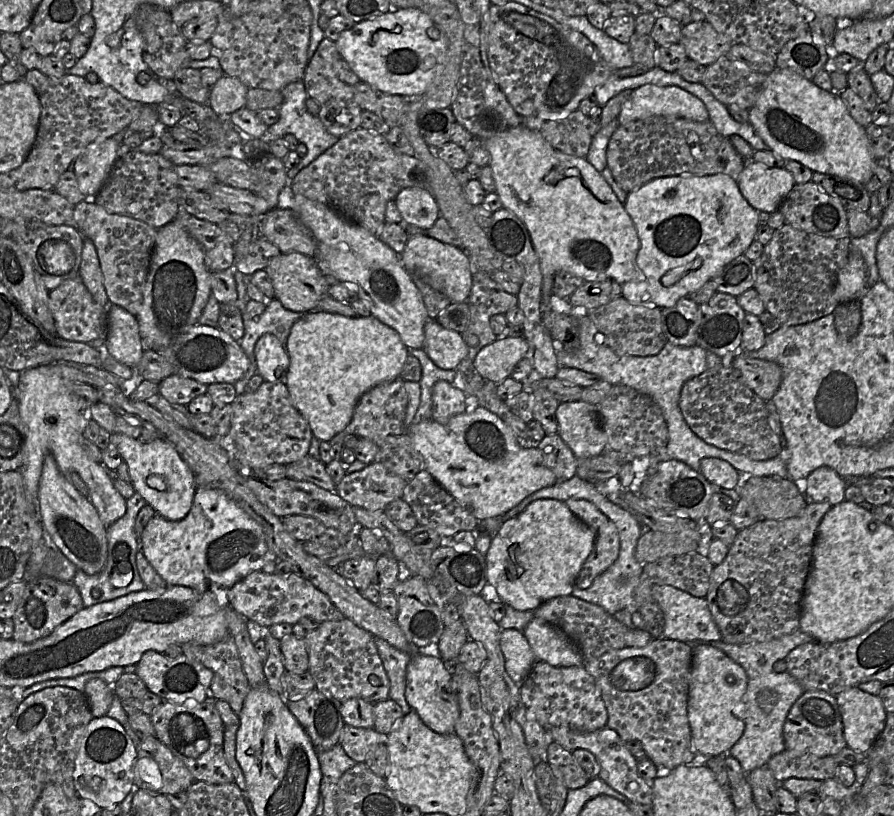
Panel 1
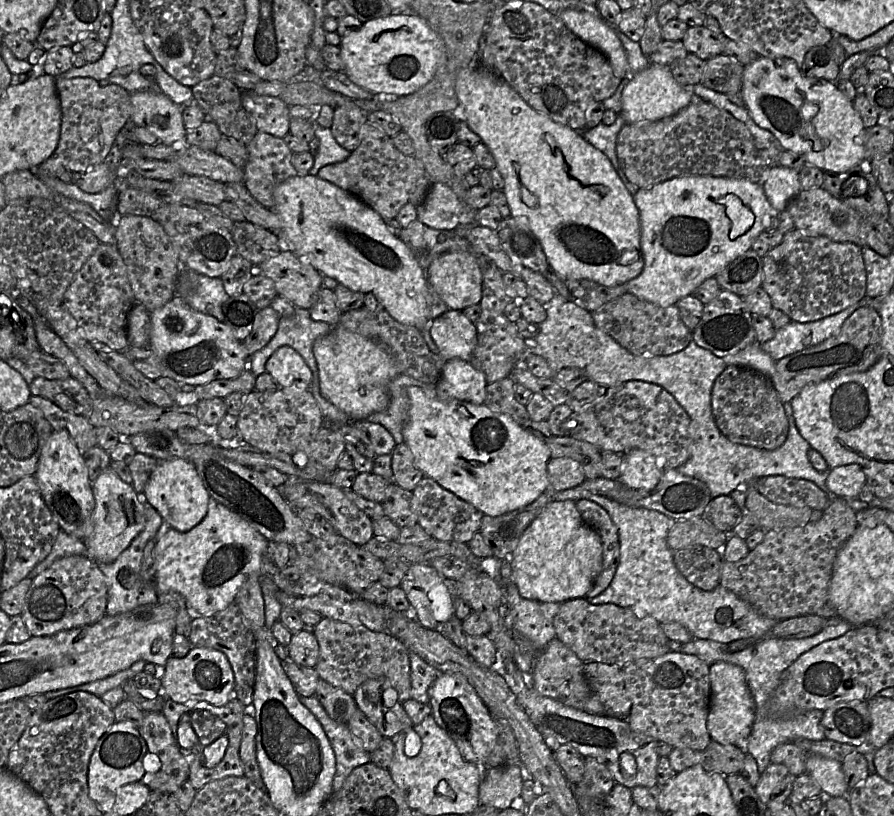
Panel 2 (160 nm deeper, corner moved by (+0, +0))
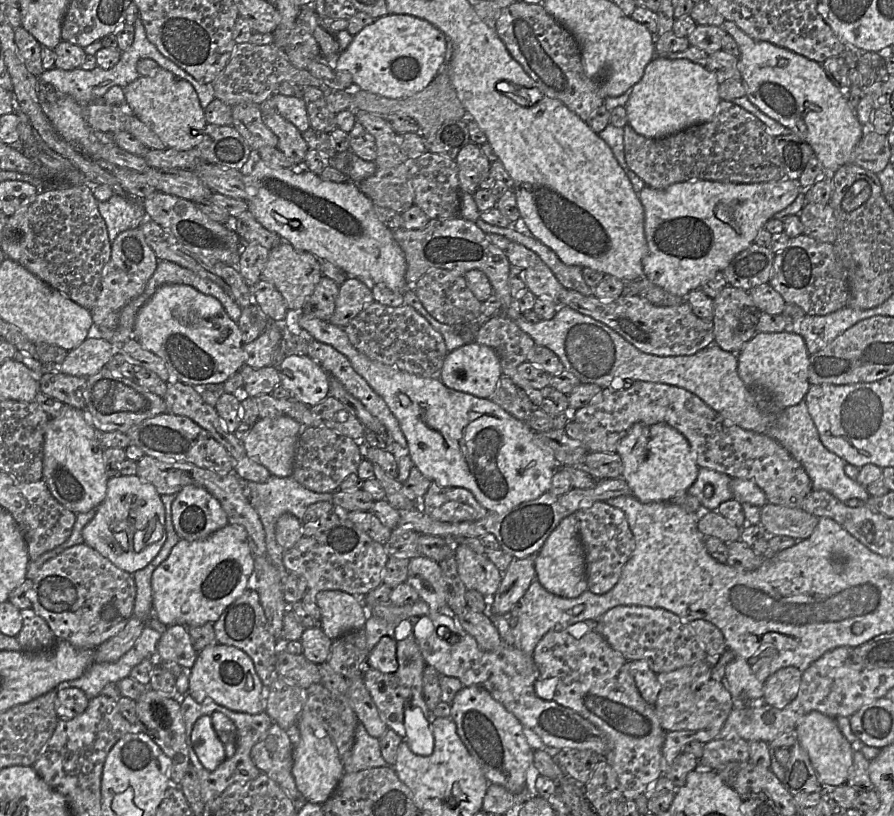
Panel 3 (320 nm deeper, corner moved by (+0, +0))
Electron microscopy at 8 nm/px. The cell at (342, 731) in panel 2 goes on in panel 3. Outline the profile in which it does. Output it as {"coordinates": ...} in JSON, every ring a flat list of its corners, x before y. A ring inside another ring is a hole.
{"coordinates":[[362,724,357,725,354,745,342,763,344,773,388,766,381,755,379,739,369,735]]}

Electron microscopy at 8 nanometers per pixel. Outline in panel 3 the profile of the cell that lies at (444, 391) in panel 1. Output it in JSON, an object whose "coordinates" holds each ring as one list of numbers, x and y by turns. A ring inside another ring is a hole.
{"coordinates":[[473,341,448,352,439,379,450,389,490,399,501,377,500,360,494,350]]}

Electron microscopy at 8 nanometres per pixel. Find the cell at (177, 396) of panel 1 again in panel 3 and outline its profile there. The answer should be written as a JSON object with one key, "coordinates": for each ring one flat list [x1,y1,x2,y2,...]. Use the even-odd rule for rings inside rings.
{"coordinates":[[244,365,239,373,243,378,243,396,271,394,273,389,280,385,278,369,273,366,252,368]]}

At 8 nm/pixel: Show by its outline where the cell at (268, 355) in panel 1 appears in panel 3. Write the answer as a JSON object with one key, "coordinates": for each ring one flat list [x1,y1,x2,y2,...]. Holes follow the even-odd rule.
{"coordinates":[[287,356,277,369,280,375,280,385,286,388,294,399,313,407,328,397,330,375,308,356]]}

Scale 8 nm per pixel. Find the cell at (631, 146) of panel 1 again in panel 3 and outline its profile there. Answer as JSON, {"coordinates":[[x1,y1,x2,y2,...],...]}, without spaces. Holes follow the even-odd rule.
{"coordinates":[[721,100,711,120,664,138,644,137,629,125,623,128,623,136,624,157,628,168,650,188,663,189,674,183,691,180,753,184,786,179,780,157,774,147,774,137,757,117,731,101]]}

